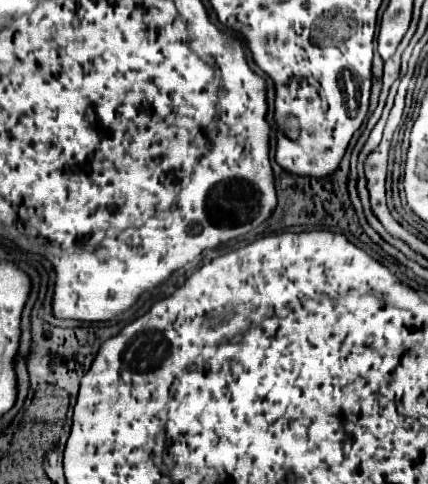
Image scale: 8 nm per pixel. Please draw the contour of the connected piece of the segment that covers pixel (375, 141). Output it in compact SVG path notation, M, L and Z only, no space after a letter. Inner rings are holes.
M389 97L389 99L387 99L385 111L383 111L383 115L381 115L379 123L375 125L375 129L371 131L371 135L369 135L367 143L365 143L365 147L363 147L361 155L359 155L359 159L367 159L367 155L369 155L369 153L373 153L373 151L379 147L379 143L381 143L381 135L383 135L383 127L385 127L385 121L387 121L387 115L389 115L391 107L393 107L393 97Z

